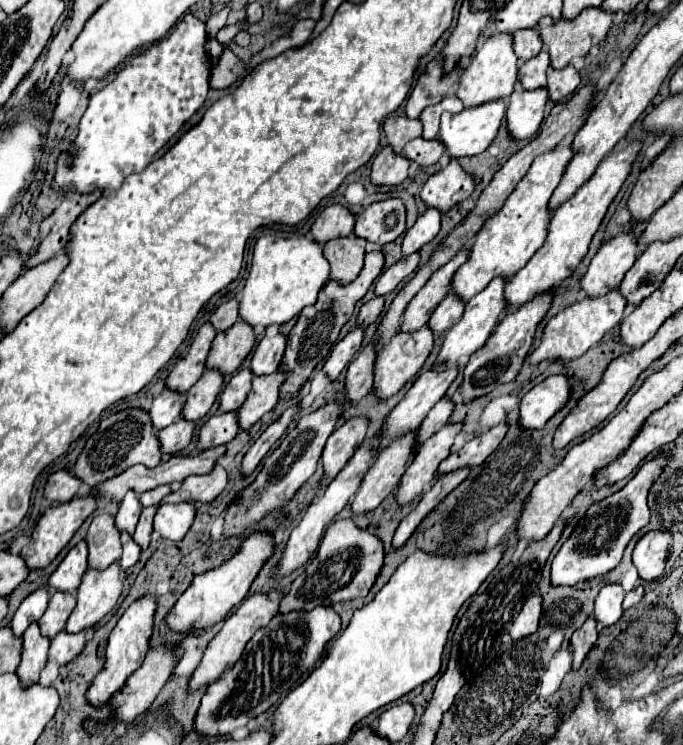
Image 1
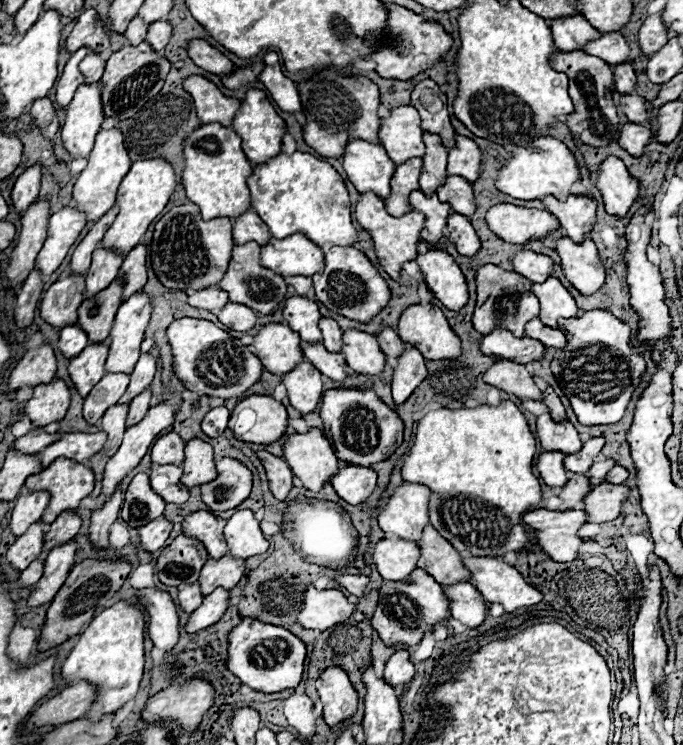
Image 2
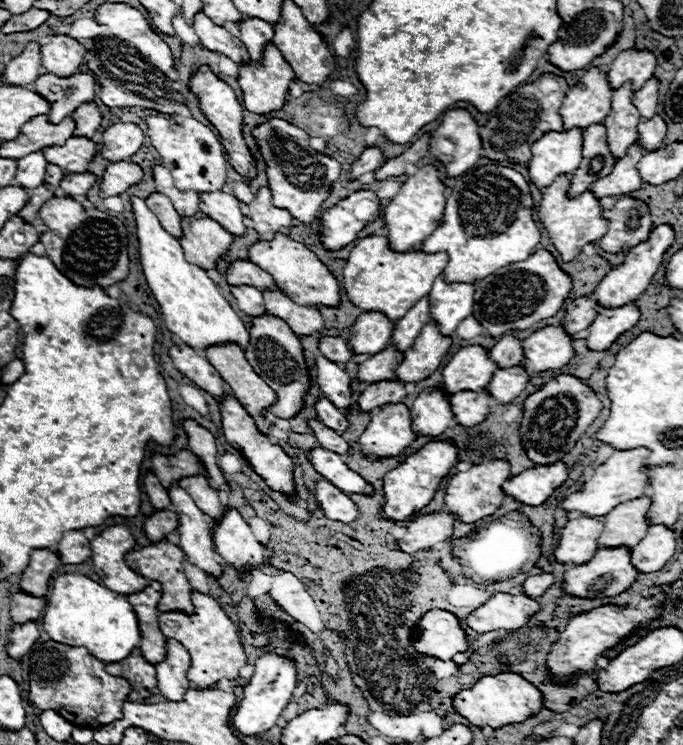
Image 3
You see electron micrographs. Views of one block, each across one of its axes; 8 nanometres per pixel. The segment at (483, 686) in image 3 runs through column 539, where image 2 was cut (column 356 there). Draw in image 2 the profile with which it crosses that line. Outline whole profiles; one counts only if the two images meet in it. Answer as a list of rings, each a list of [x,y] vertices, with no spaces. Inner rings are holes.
[[[326,668],[316,680],[316,688],[324,704],[324,720],[328,726],[336,726],[338,722],[356,714],[358,692],[342,668]]]

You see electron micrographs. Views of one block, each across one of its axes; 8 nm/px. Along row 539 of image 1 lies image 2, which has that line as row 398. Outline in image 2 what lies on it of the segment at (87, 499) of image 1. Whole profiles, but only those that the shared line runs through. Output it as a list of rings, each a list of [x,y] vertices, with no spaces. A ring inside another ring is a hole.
[[[54,378],[50,384],[34,388],[34,396],[28,400],[24,412],[36,426],[48,426],[64,418],[70,408],[70,388],[64,380]]]

